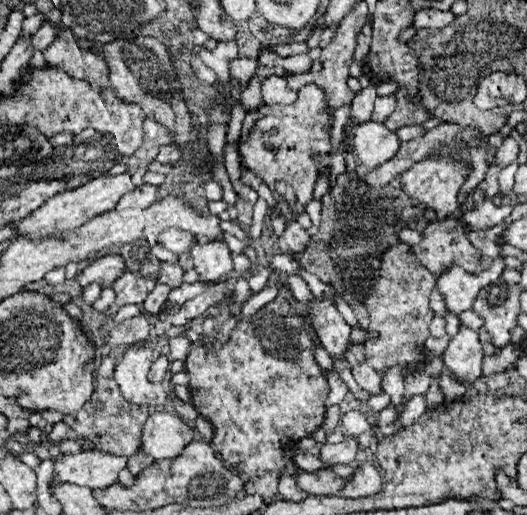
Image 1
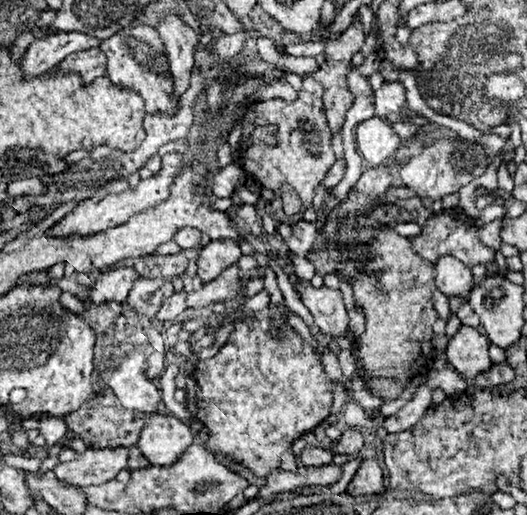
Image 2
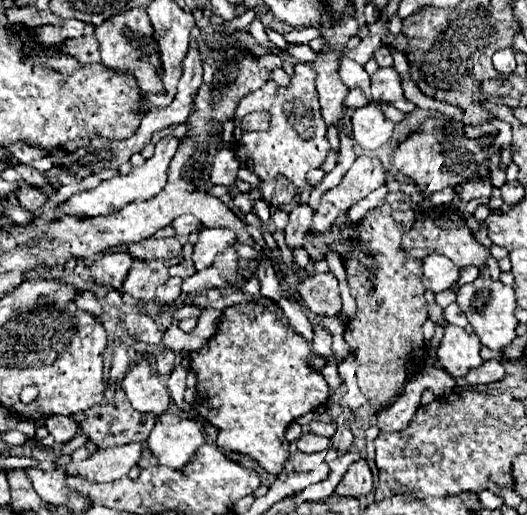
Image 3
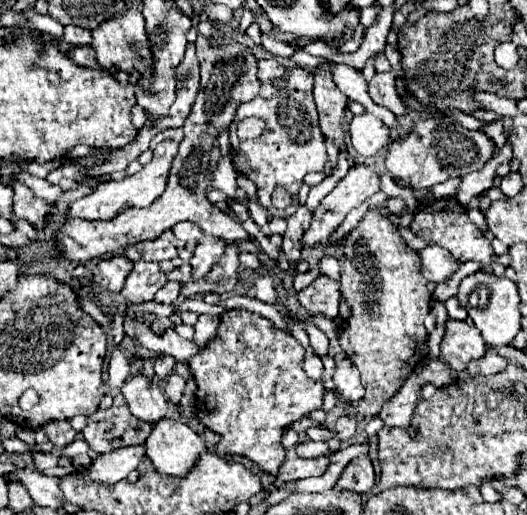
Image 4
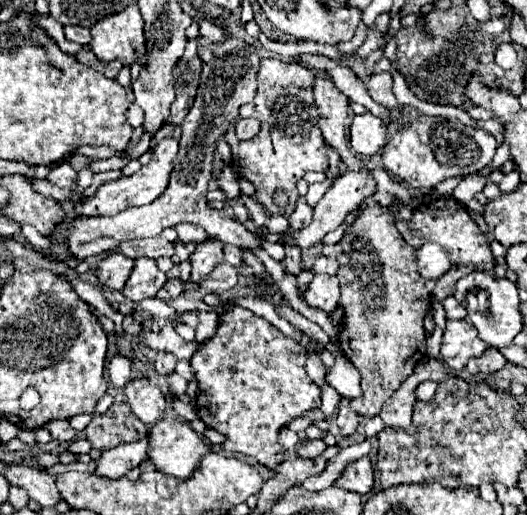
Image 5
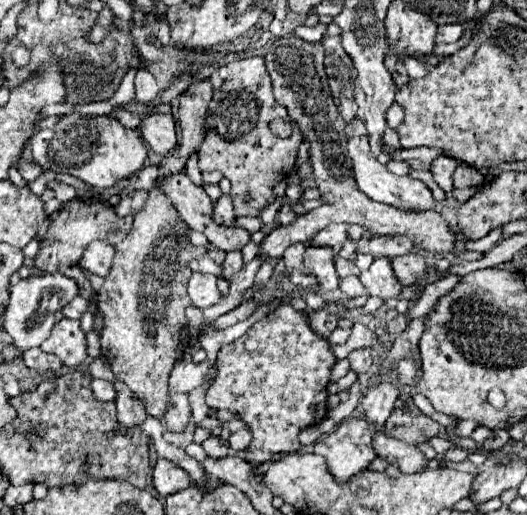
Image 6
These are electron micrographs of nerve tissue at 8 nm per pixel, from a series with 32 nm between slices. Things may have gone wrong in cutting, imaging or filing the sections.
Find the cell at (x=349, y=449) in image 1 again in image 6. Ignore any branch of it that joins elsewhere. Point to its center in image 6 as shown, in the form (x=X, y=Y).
(x=179, y=417)

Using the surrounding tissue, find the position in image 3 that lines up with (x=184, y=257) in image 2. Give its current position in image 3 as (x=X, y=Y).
(x=179, y=244)

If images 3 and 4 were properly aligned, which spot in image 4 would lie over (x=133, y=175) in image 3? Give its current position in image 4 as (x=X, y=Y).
(x=131, y=181)

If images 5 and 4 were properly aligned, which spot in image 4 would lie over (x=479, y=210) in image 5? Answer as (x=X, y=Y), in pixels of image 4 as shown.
(x=479, y=210)

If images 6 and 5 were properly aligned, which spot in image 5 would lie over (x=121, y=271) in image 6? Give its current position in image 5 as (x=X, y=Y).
(x=405, y=271)

